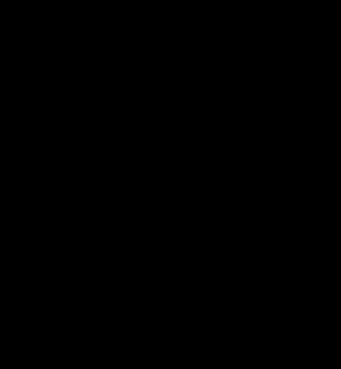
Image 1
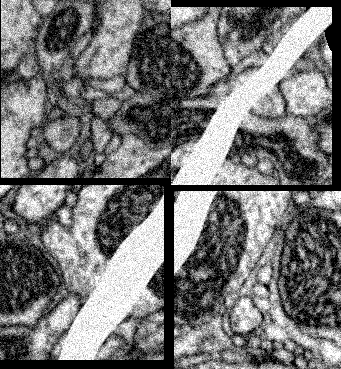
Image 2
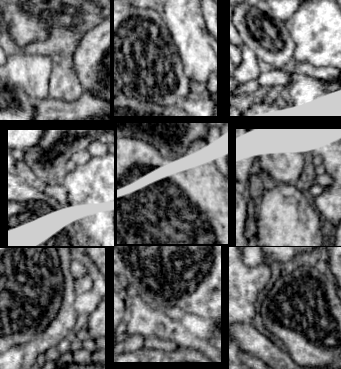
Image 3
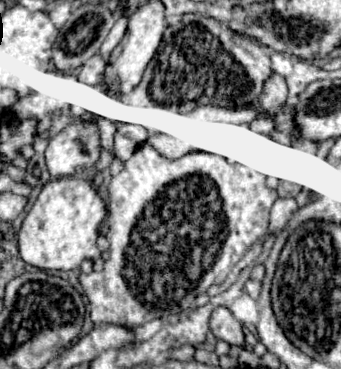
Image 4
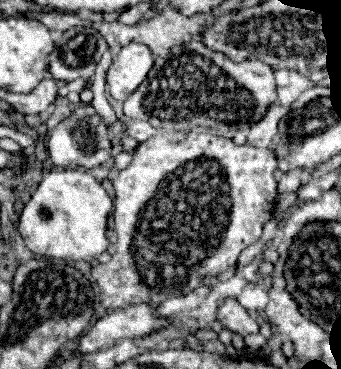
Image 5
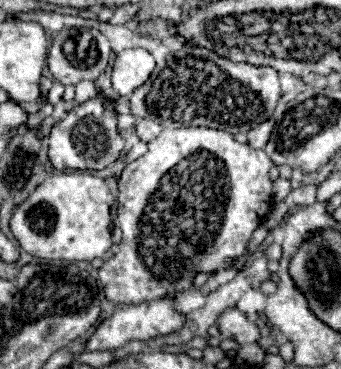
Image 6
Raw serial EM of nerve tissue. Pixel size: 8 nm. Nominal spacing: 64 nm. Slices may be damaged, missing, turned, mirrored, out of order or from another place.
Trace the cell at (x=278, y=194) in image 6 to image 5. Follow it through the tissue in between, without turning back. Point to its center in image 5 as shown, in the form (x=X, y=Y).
(x=291, y=183)

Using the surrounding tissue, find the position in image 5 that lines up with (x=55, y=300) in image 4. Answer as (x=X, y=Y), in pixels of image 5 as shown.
(x=60, y=289)

